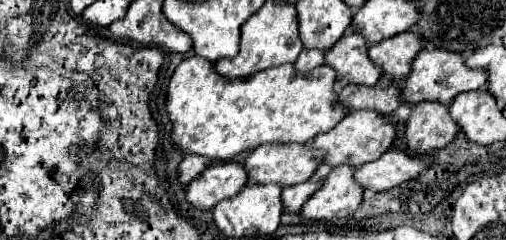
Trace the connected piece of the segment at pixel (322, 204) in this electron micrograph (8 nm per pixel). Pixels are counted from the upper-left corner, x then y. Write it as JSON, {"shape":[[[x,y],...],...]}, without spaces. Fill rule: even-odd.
{"shape":[[[337,166],[331,170],[323,186],[307,200],[301,216],[315,220],[337,220],[353,214],[363,200],[363,186],[353,178],[353,166]]]}

